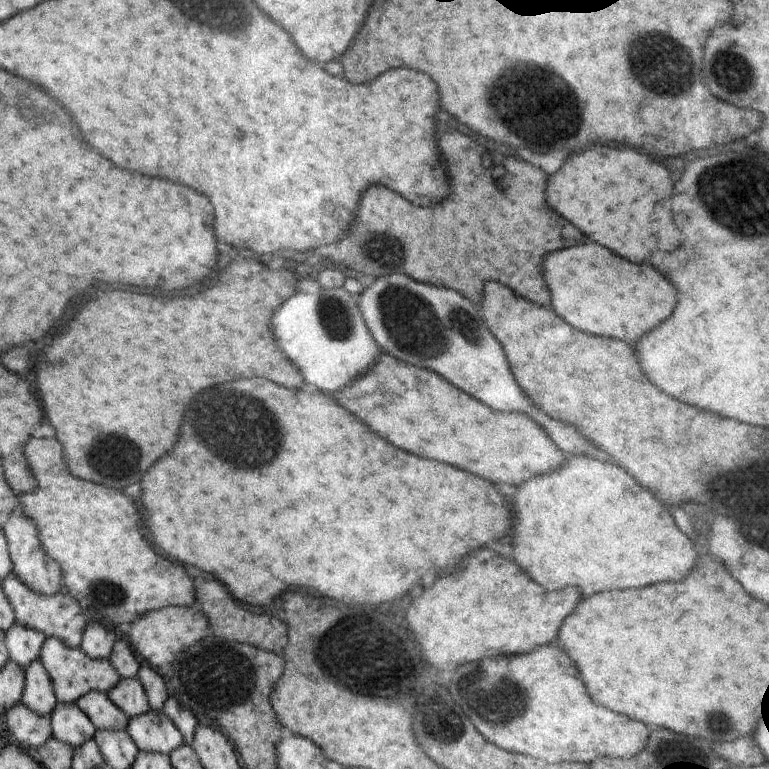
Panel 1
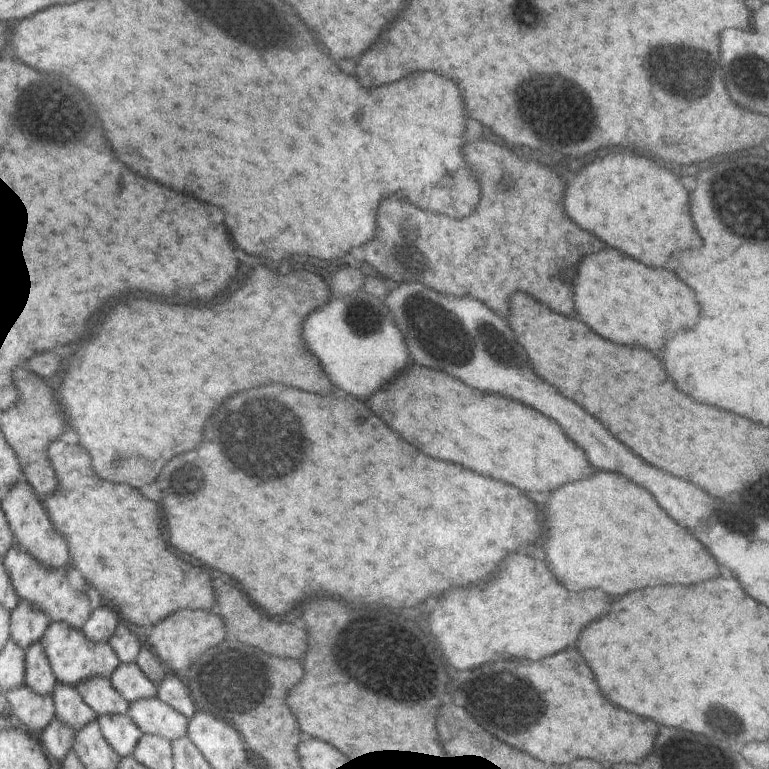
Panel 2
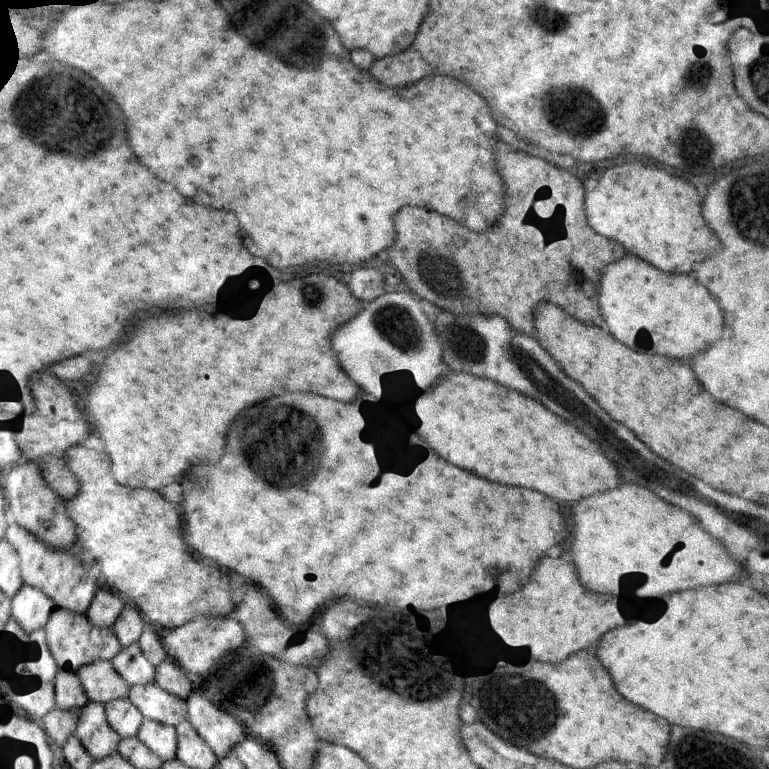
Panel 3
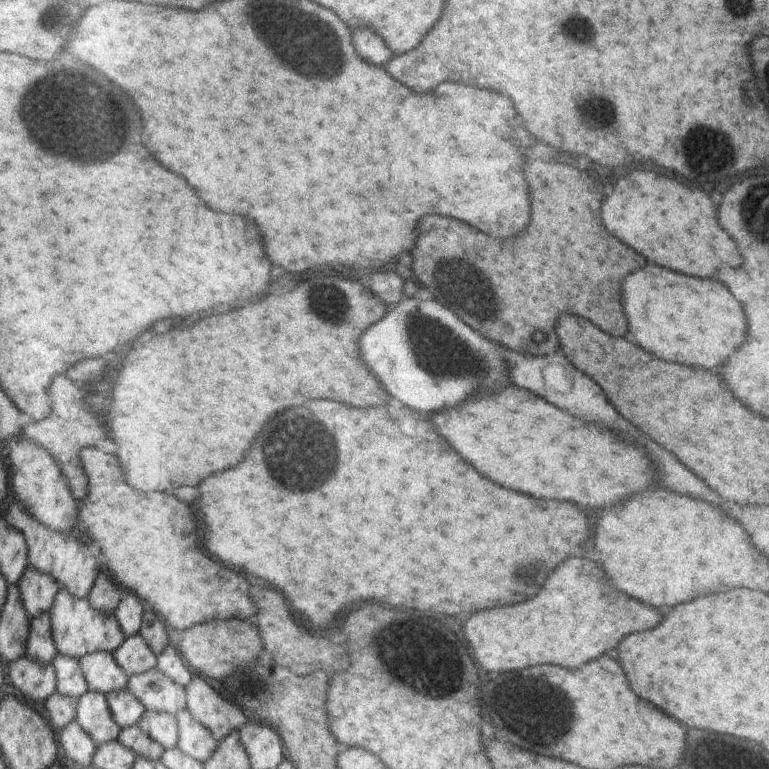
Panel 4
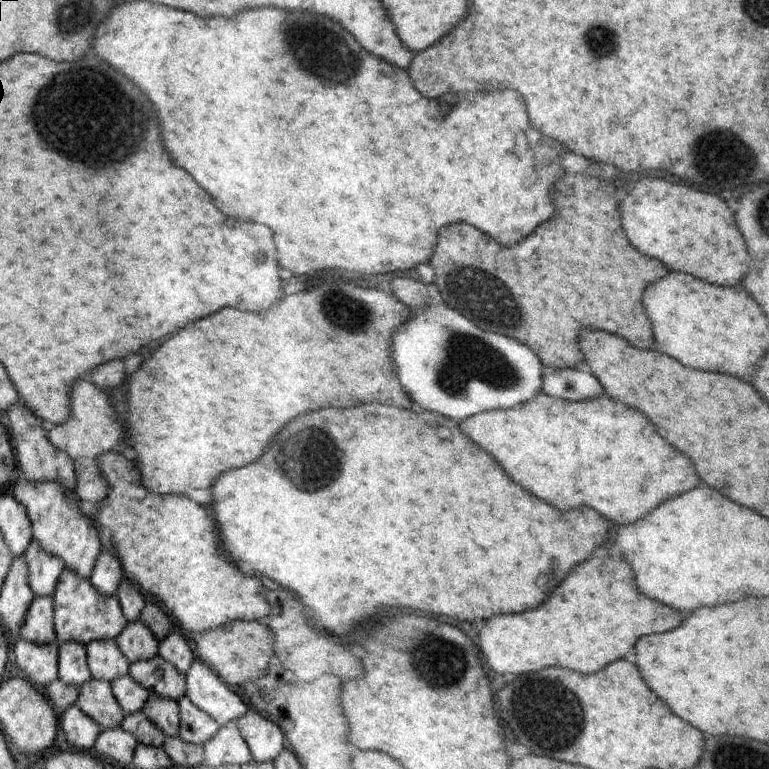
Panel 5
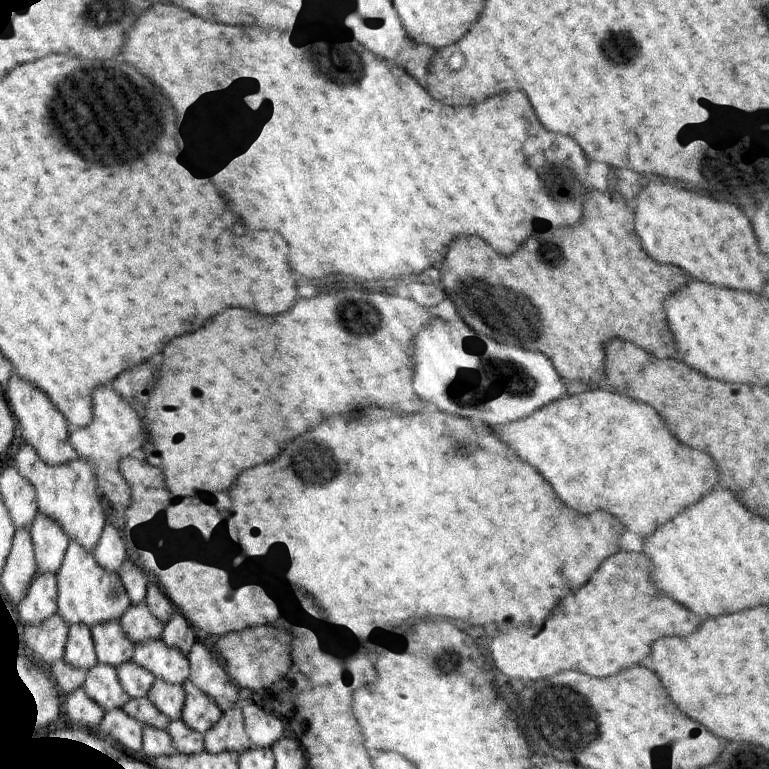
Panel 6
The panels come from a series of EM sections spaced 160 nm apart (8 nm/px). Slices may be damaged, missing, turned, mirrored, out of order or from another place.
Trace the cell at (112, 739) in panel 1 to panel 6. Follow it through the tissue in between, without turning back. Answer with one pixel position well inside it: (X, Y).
(137, 681)

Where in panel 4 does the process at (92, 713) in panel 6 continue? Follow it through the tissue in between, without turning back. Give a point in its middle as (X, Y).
(79, 747)

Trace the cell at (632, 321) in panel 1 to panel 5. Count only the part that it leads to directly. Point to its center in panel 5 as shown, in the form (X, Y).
(709, 328)

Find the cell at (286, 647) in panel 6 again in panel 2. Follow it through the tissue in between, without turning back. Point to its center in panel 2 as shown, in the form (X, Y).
(179, 641)

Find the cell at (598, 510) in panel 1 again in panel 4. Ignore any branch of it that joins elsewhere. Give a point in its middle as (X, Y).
(661, 547)

